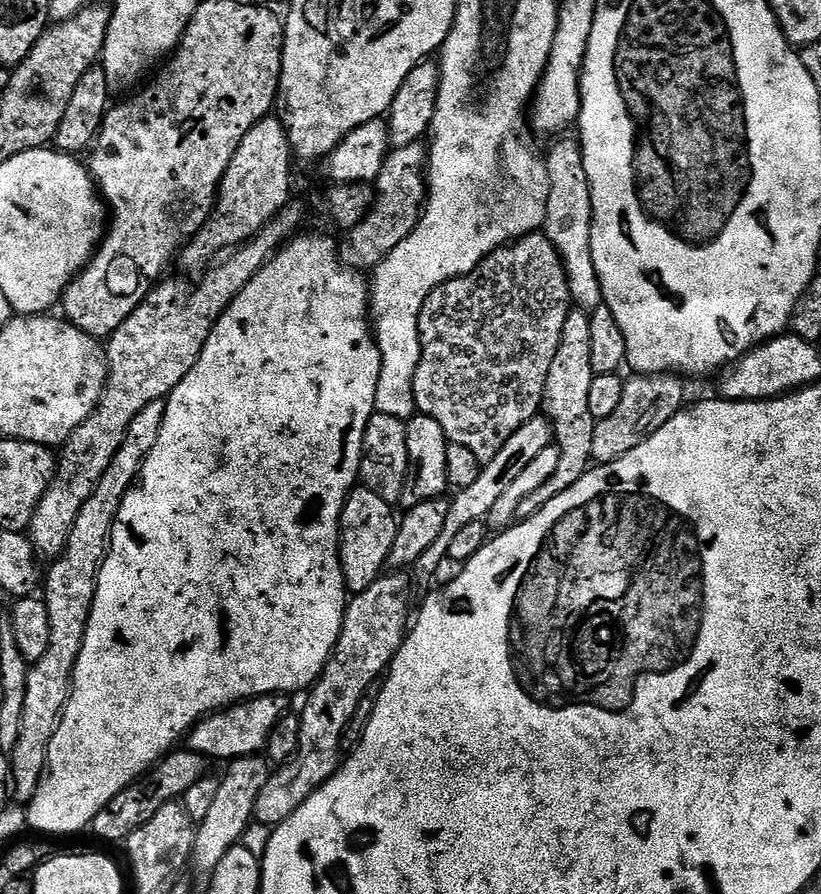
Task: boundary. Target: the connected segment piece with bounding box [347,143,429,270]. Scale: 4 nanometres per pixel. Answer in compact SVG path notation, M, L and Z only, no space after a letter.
M423 143L389 151L388 160L382 166L382 174L374 182L376 203L372 206L371 214L357 228L347 233L347 259L353 265L361 269L375 269L377 264L388 257L390 250L394 250L399 244L406 242L406 238L410 238L410 234L420 222L420 217L424 215L424 206L428 198L428 154L429 149Z

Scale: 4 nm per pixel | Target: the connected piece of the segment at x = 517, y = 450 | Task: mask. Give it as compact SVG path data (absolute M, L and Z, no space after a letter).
M538 414L534 418L530 418L530 422L526 422L526 426L518 426L518 430L514 430L514 434L510 434L506 446L502 446L502 450L498 450L498 454L494 454L494 458L481 467L473 485L451 497L446 526L442 526L442 534L438 534L434 546L430 546L430 550L426 550L426 554L422 554L422 558L418 558L418 562L414 565L414 572L417 572L424 580L430 579L443 564L446 564L455 536L465 526L470 526L470 522L487 521L490 510L494 510L494 505L498 503L498 498L502 498L502 494L506 494L507 488L530 467L530 462L534 462L534 458L538 458L538 454L542 454L542 450L553 447L553 444L552 423L548 421L547 416Z

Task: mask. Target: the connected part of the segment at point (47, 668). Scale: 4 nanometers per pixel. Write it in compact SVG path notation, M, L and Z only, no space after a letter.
M164 400L150 402L150 406L146 406L146 410L142 410L142 414L134 418L134 422L130 422L130 430L118 454L114 454L114 462L110 462L106 474L102 474L102 482L98 482L94 494L90 494L86 506L82 506L74 522L74 530L70 530L68 548L61 556L55 557L53 564L56 565L49 572L47 569L46 579L42 584L42 599L50 614L50 650L46 650L40 661L28 669L20 737L16 749L10 753L14 769L14 796L17 801L31 800L44 778L48 747L64 716L68 695L72 693L72 675L86 638L86 626L94 606L98 574L104 564L104 557L108 554L112 527L126 494L137 483L140 469L158 442L165 405Z

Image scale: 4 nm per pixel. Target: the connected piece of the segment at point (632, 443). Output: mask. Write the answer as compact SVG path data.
M637 375L636 380L629 379L622 390L622 402L610 418L596 421L594 430L594 446L592 447L592 460L597 465L618 462L630 450L642 446L670 418L674 418L685 407L684 384L680 378L649 378Z

